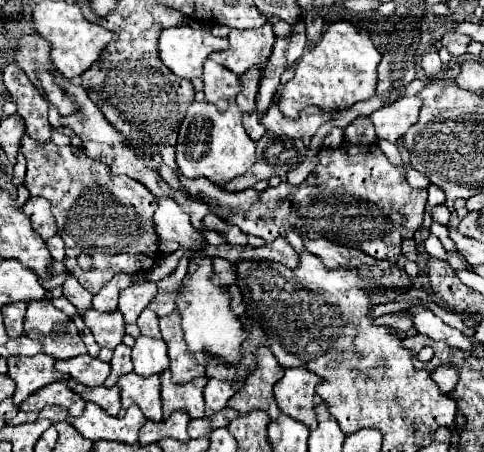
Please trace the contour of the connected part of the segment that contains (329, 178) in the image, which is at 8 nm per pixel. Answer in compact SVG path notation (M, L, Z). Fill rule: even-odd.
M345 141L339 149L323 149L321 155L327 157L321 157L317 171L311 173L311 187L281 183L265 191L245 189L239 193L227 193L221 187L215 187L209 179L183 177L183 189L189 195L203 193L211 201L219 203L219 207L235 211L231 219L225 219L225 223L237 225L243 233L257 235L265 241L273 241L285 235L287 229L299 227L311 239L327 237L339 245L359 249L375 259L397 263L401 257L403 237L413 237L417 227L423 223L427 189L409 187L403 171L391 165L375 143L353 145ZM395 211L405 213L409 223L395 227L389 221L389 215Z

